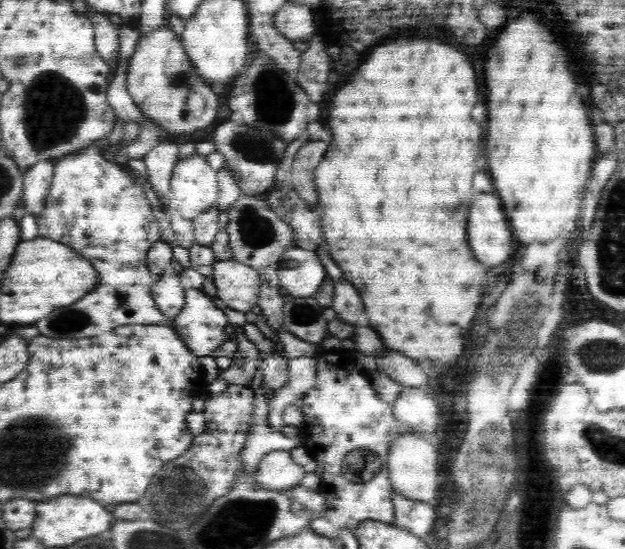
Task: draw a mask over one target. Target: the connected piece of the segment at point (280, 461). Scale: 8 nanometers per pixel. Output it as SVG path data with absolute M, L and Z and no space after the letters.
M272 451L260 460L254 475L258 485L283 493L284 489L300 485L304 474L304 467L292 460L290 451Z

